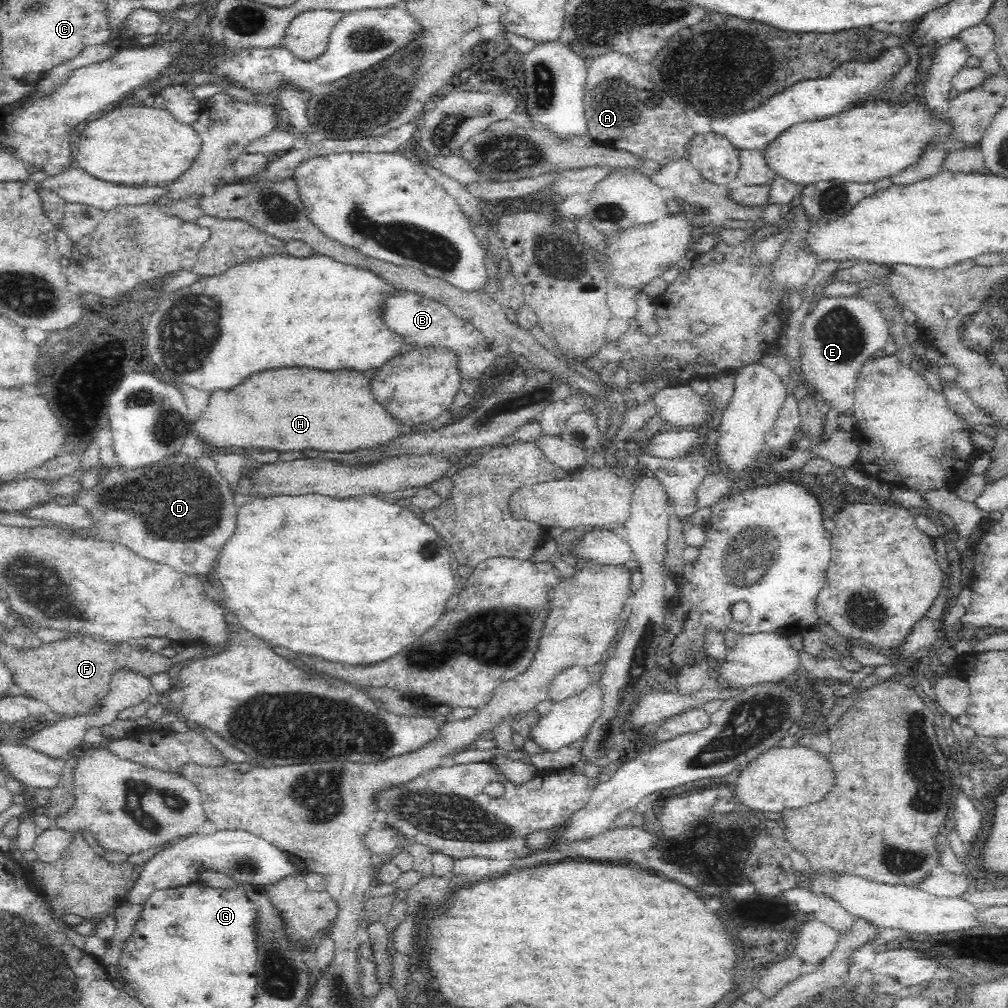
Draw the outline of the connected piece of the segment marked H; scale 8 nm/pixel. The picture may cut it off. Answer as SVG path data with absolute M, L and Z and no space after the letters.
M272 368L244 378L232 390L214 390L206 408L193 418L193 431L198 438L210 442L217 448L276 448L278 452L288 450L332 450L332 452L354 452L362 444L374 446L388 442L401 430L400 422L386 416L380 404L374 404L366 392L368 380L360 372L318 372L310 368Z

